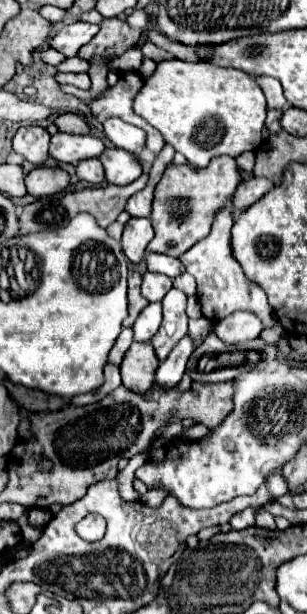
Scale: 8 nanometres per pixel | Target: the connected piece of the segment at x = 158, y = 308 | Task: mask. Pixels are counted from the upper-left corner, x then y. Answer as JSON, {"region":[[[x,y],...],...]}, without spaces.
{"region":[[[160,302],[148,304],[132,326],[134,342],[150,342],[152,336],[158,332],[160,322],[162,322],[162,304]]]}

